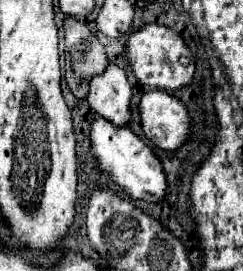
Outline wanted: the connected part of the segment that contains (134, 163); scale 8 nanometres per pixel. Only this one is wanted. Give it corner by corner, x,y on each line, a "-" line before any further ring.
94,115
92,129
90,129
90,139
92,139
92,153
98,159
100,169
108,171
112,179
134,199
144,199
150,203
160,203
168,195
168,183
166,183
166,173
162,167
162,161
154,155
154,151
138,137
134,135
128,127
116,129
112,123
102,119
100,115

